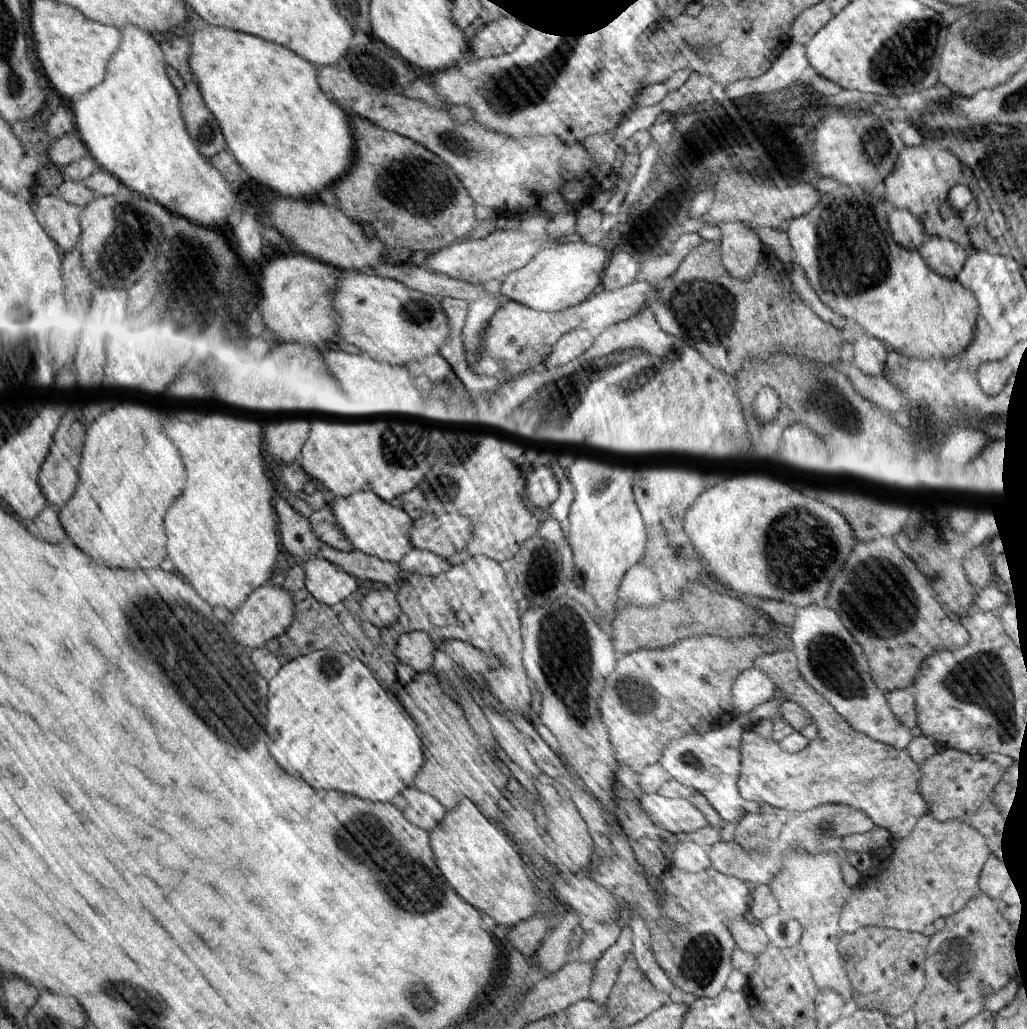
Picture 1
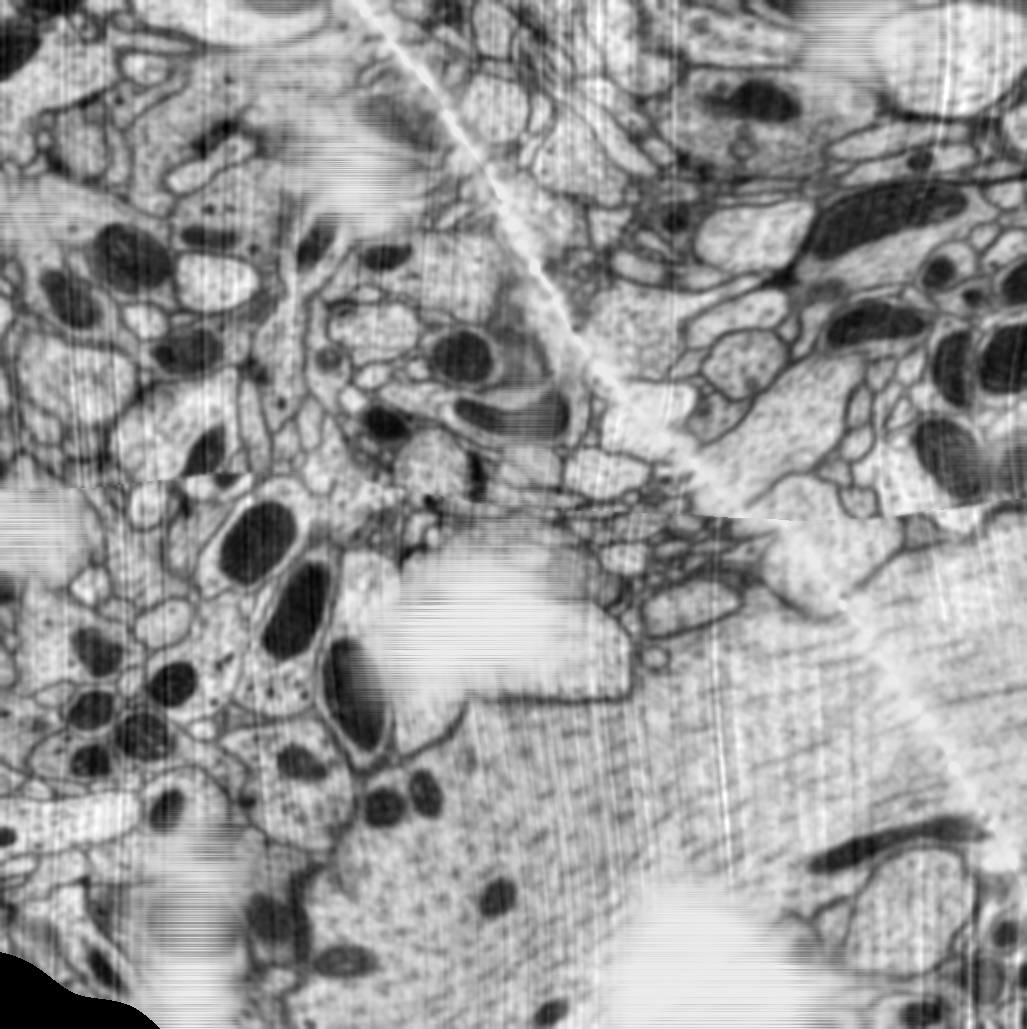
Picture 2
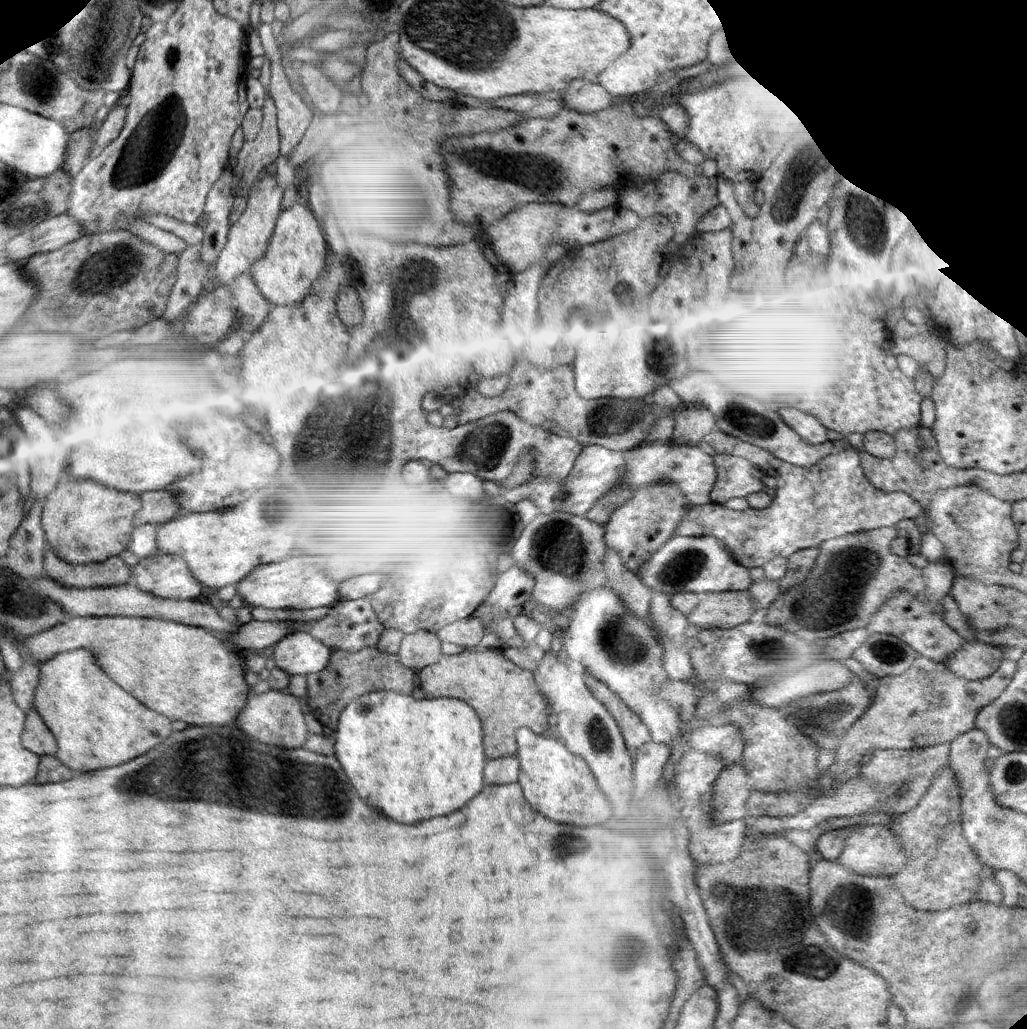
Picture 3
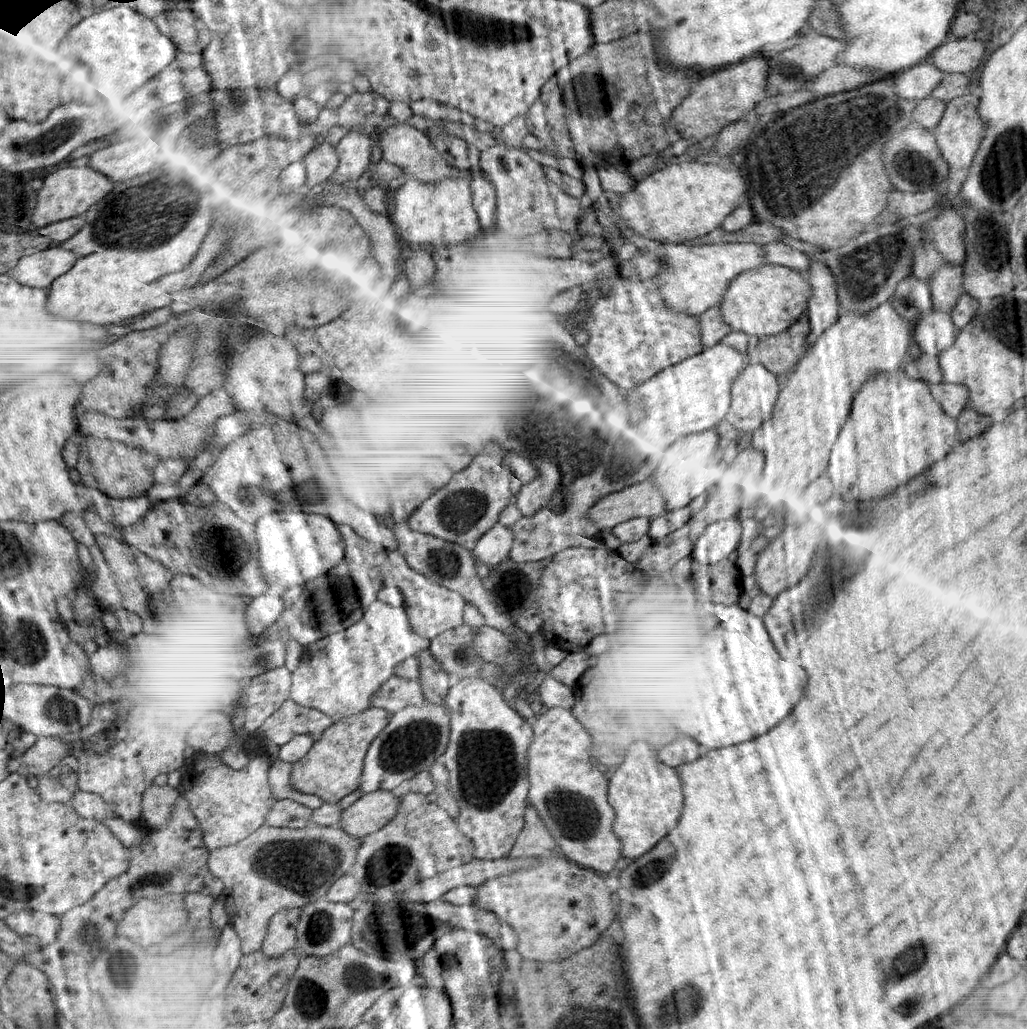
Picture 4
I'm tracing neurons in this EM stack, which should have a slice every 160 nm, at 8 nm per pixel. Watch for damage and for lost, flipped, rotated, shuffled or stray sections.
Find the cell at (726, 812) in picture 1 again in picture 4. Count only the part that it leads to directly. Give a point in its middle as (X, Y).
(416, 738)

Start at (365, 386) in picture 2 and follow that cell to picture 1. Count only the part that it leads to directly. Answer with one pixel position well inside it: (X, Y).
(539, 485)

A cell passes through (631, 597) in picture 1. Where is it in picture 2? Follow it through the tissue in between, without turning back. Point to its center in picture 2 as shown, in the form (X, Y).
(182, 445)

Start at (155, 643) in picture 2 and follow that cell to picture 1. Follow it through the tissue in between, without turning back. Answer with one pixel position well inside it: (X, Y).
(669, 815)

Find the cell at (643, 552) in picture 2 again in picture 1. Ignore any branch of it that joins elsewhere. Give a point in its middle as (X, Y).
(325, 583)

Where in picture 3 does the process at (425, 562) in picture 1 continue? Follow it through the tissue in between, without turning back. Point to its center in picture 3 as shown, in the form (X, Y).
(363, 586)

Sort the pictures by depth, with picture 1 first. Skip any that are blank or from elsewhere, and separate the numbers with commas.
1, 3, 4, 2

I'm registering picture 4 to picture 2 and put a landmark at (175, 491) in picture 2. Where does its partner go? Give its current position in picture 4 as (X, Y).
(325, 725)

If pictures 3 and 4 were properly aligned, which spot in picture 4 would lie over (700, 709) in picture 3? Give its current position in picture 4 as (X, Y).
(473, 861)

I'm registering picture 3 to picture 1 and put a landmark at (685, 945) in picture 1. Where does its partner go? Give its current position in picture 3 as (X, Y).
(796, 723)

